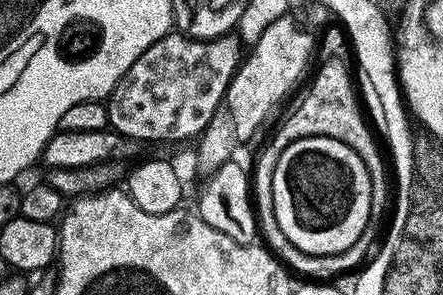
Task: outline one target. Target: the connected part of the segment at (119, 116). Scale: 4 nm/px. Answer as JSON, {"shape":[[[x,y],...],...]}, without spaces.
{"shape":[[[171,33],[165,35],[160,41],[156,41],[148,49],[144,49],[144,53],[140,53],[140,57],[136,57],[136,61],[124,73],[124,77],[119,81],[117,87],[110,92],[105,100],[106,112],[108,113],[108,124],[113,130],[120,132],[126,139],[133,139],[146,143],[166,143],[169,139],[190,139],[201,136],[206,127],[214,120],[214,112],[221,108],[228,85],[232,81],[232,77],[238,72],[238,65],[244,58],[244,47],[240,42],[237,34],[227,33],[220,35],[216,39],[192,39],[189,35],[181,33]]]}

